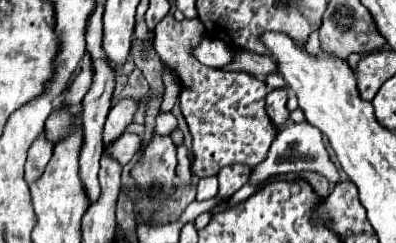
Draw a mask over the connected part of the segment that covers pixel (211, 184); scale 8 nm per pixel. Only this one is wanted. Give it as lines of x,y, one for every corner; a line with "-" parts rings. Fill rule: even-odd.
216,177
199,180
196,193
197,201
212,199
216,193
218,193
218,179
216,179

